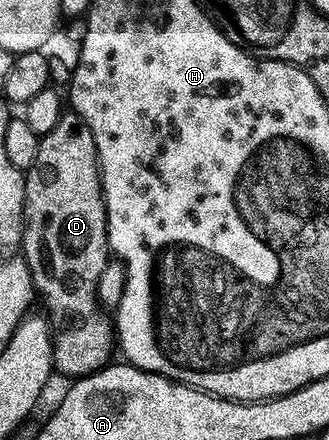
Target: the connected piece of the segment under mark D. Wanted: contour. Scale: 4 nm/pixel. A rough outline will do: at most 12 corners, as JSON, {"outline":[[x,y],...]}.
{"outline":[[61,111],[24,178],[22,259],[57,373],[114,356],[90,126]]}

